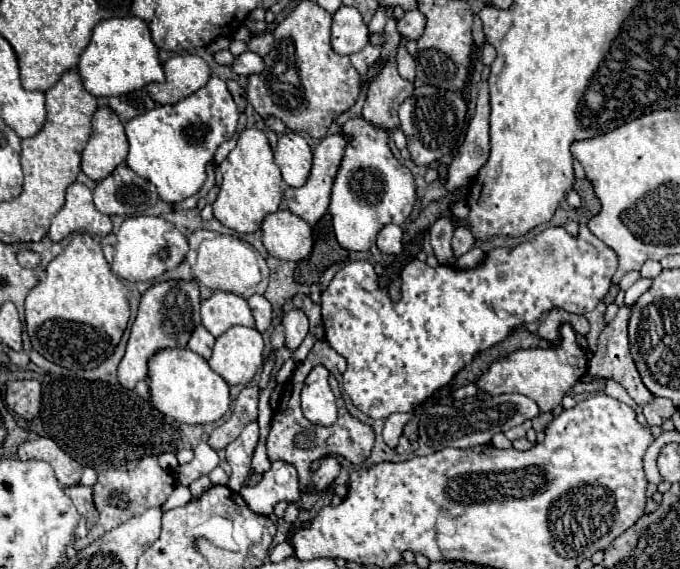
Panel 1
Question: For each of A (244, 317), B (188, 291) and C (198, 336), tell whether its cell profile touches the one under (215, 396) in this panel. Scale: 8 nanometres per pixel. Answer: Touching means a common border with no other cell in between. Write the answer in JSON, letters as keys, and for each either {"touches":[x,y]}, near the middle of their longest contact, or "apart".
{"A":"apart","B":{"touches":[158,352]},"C":{"touches":[197,353]}}

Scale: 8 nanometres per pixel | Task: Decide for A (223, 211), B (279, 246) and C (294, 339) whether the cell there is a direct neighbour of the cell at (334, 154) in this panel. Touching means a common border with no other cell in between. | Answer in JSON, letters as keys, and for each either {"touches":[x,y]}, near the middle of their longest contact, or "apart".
{"A":{"touches":[283,195]},"B":{"touches":[298,215]},"C":"apart"}

